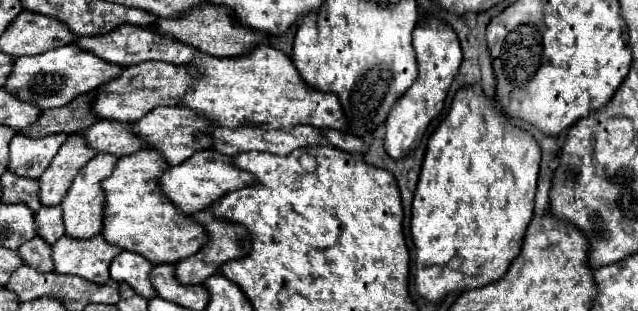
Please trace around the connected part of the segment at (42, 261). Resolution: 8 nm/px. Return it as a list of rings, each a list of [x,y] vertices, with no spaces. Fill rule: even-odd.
[[[34,237],[28,243],[24,243],[18,249],[18,253],[20,253],[20,257],[24,259],[26,265],[30,265],[30,267],[34,267],[38,271],[46,273],[46,271],[54,269],[54,263],[50,259],[50,245],[42,237]]]

